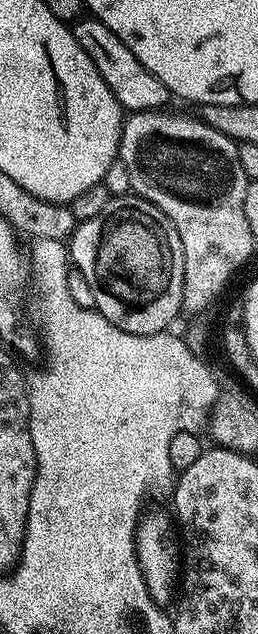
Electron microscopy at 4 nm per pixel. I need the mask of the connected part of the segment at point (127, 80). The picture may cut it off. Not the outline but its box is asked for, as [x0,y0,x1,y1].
[71,17,170,113]

